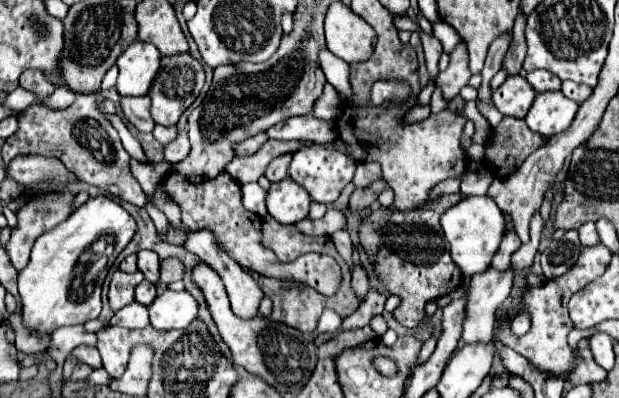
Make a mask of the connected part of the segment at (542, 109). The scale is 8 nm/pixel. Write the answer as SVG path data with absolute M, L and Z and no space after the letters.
M562 91L538 93L524 121L532 131L540 133L542 137L550 137L568 129L576 117L576 111L578 103L566 99Z

